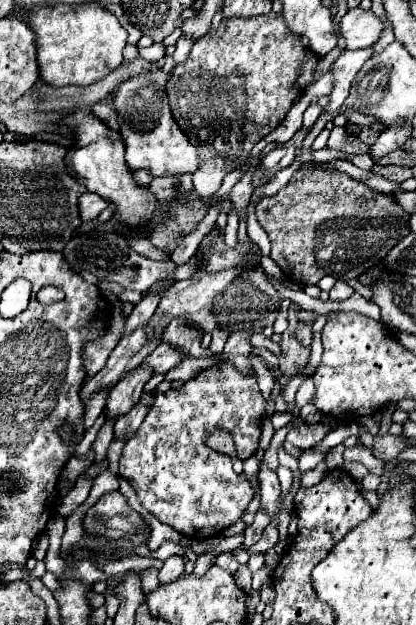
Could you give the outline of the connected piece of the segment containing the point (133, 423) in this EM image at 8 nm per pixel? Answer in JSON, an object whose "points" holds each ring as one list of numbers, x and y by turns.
{"points":[[142,394,142,400,128,414,124,414,124,416,120,416,116,420,116,424,114,424,114,438,124,440,124,442,130,440,136,434,136,430,140,428,150,404,152,404,152,396]]}

